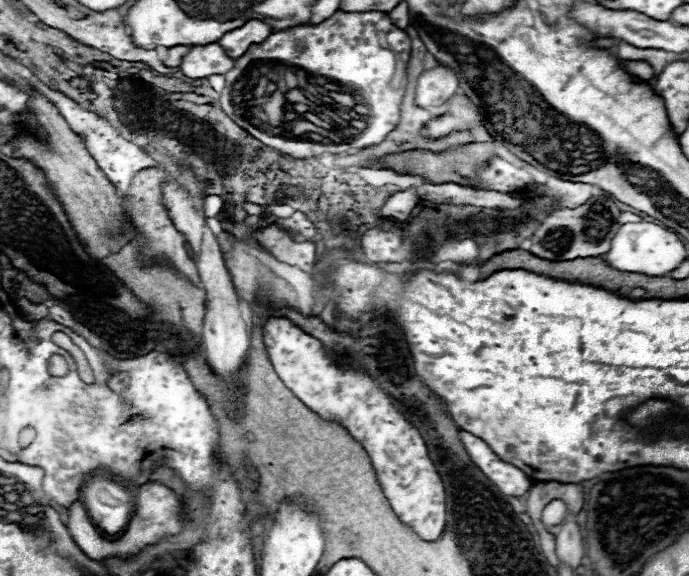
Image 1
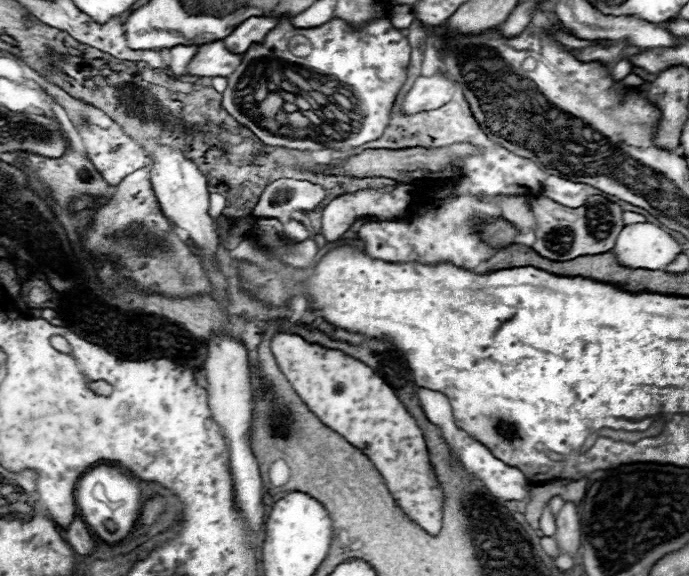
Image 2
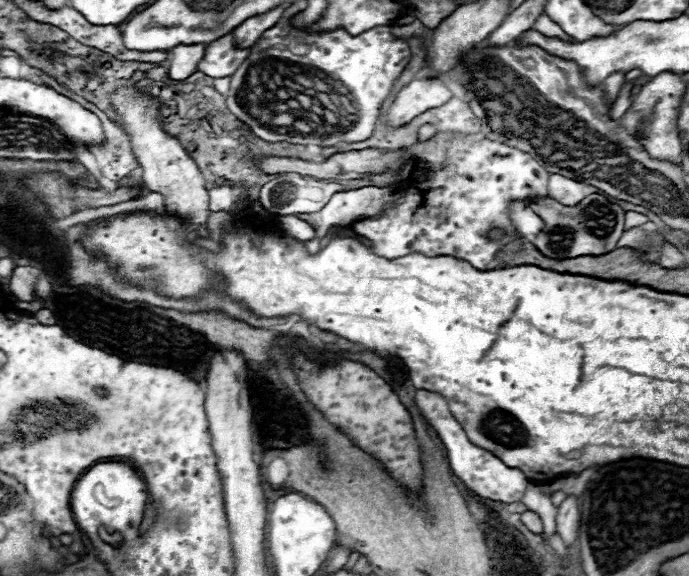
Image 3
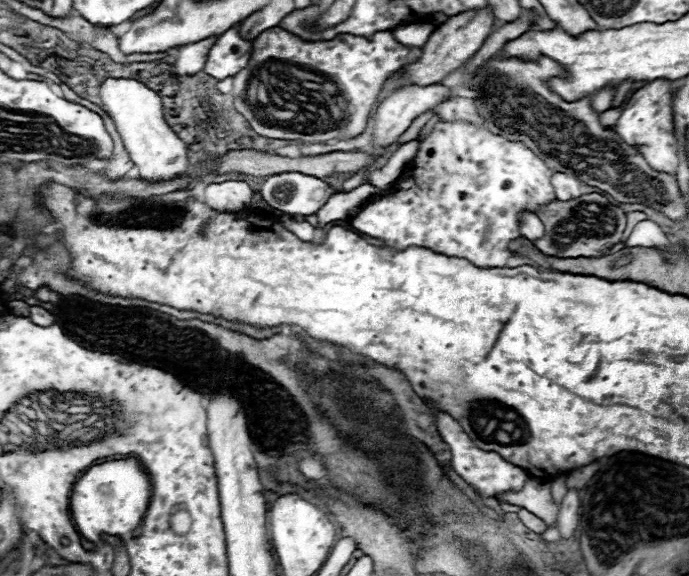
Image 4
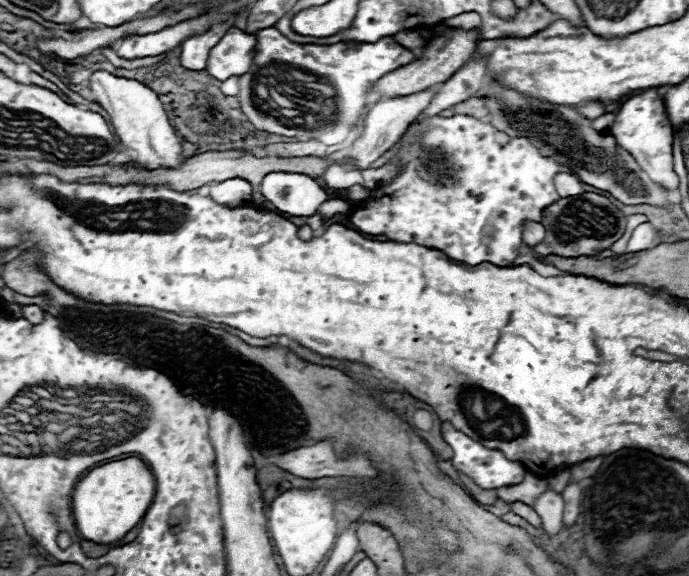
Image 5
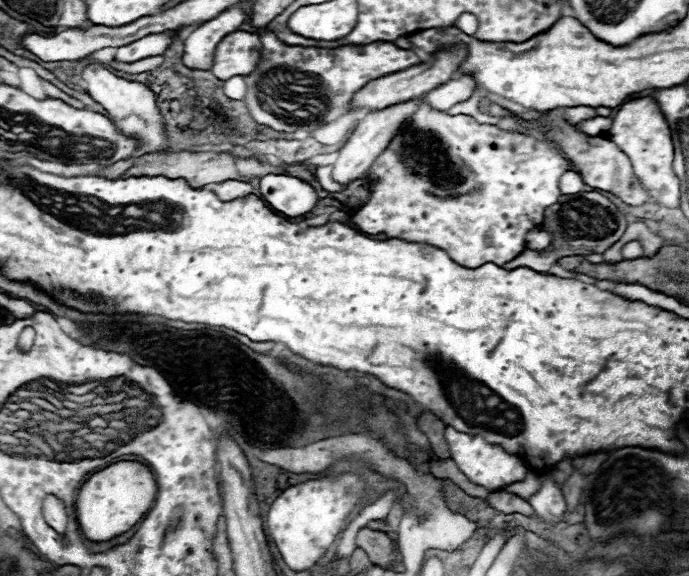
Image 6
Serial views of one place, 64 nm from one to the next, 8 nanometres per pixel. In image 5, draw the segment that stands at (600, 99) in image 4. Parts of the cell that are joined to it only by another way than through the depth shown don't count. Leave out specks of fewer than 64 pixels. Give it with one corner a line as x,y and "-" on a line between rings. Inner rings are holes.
586,102
586,104
578,106
576,112
580,112
580,116
584,116
588,120
594,120
594,118
604,114
604,104
600,104
600,102

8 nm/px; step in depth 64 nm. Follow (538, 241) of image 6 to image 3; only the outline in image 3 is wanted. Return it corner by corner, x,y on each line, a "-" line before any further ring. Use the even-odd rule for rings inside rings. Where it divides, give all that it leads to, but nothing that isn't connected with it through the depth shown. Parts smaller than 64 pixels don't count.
524,202
512,204
510,210
512,210
512,214
510,214
512,224
516,226
520,236
536,236
536,234
542,232
544,222

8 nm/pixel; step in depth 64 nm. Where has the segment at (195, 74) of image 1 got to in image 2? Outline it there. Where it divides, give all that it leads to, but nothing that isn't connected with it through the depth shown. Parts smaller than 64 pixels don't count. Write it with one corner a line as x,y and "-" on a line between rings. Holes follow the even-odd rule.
216,40
212,44
202,44
198,54
188,66
190,76
230,76
240,64
242,54
234,54
226,48
224,40

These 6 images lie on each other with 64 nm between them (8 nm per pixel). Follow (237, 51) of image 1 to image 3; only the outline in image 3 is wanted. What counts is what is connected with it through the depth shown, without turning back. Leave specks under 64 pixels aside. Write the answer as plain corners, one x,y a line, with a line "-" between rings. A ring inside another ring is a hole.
288,4
276,6
276,8
272,8
272,10
264,12
264,14
252,16
252,18
244,20
240,26
236,26
234,28
234,38
236,38
238,48
252,46
262,36
262,32
266,32
268,28
272,28
272,24
278,24
278,20
286,12
286,8
288,8

